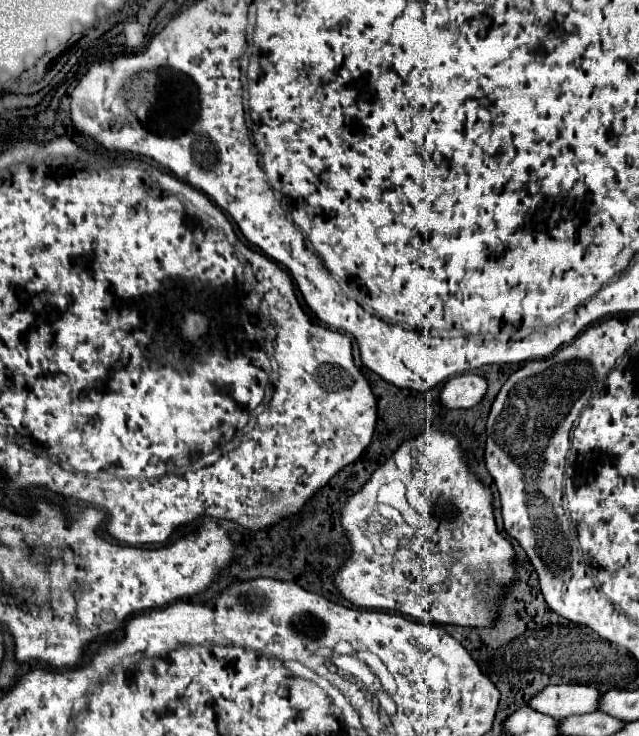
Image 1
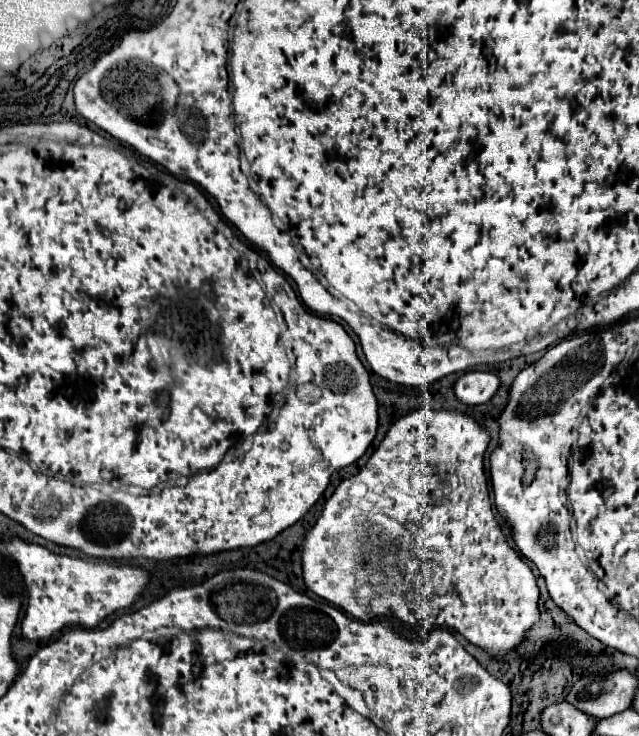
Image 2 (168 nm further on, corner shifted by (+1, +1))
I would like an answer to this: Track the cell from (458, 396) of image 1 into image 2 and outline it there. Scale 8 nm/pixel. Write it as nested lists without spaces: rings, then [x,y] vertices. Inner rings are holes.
[[[466,372],[454,382],[454,394],[462,404],[476,406],[488,402],[498,390],[500,380],[490,372]]]

